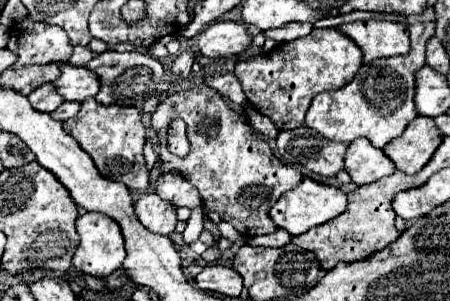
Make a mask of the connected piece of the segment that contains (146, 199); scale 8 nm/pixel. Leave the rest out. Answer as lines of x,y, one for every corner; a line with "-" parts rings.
153,192
143,194
135,202
135,214
137,214
139,222
155,234
165,234
167,236
175,230
175,224
177,224
175,206
171,206
171,202
159,198

